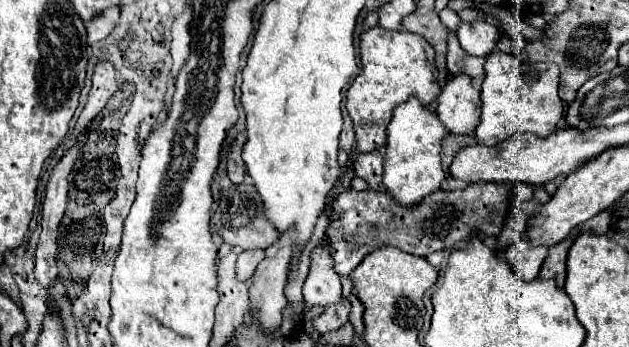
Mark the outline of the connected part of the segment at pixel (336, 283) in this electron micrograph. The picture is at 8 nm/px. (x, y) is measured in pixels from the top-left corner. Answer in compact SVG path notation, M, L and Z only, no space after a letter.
M319 243L311 251L311 269L303 283L303 299L307 307L327 307L341 303L341 295L341 279L337 273L333 273L333 259L329 257L325 243Z

